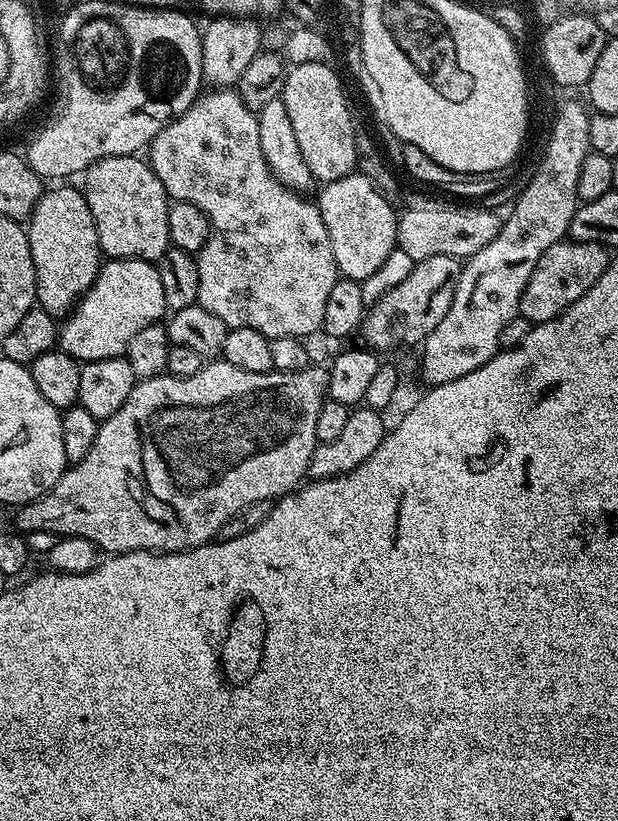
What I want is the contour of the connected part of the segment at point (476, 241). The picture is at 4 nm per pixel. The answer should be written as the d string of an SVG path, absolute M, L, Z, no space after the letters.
M424 204L421 208L408 208L399 213L396 221L396 243L413 262L446 254L457 258L467 258L478 254L500 233L501 217L493 209L455 208L452 204Z

